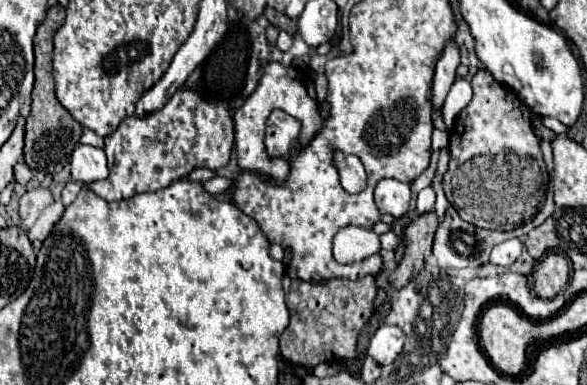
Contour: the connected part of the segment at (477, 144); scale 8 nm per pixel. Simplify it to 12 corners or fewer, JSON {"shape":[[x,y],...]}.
{"shape":[[479,70],[449,132],[453,206],[513,230],[545,204],[531,110]]}

